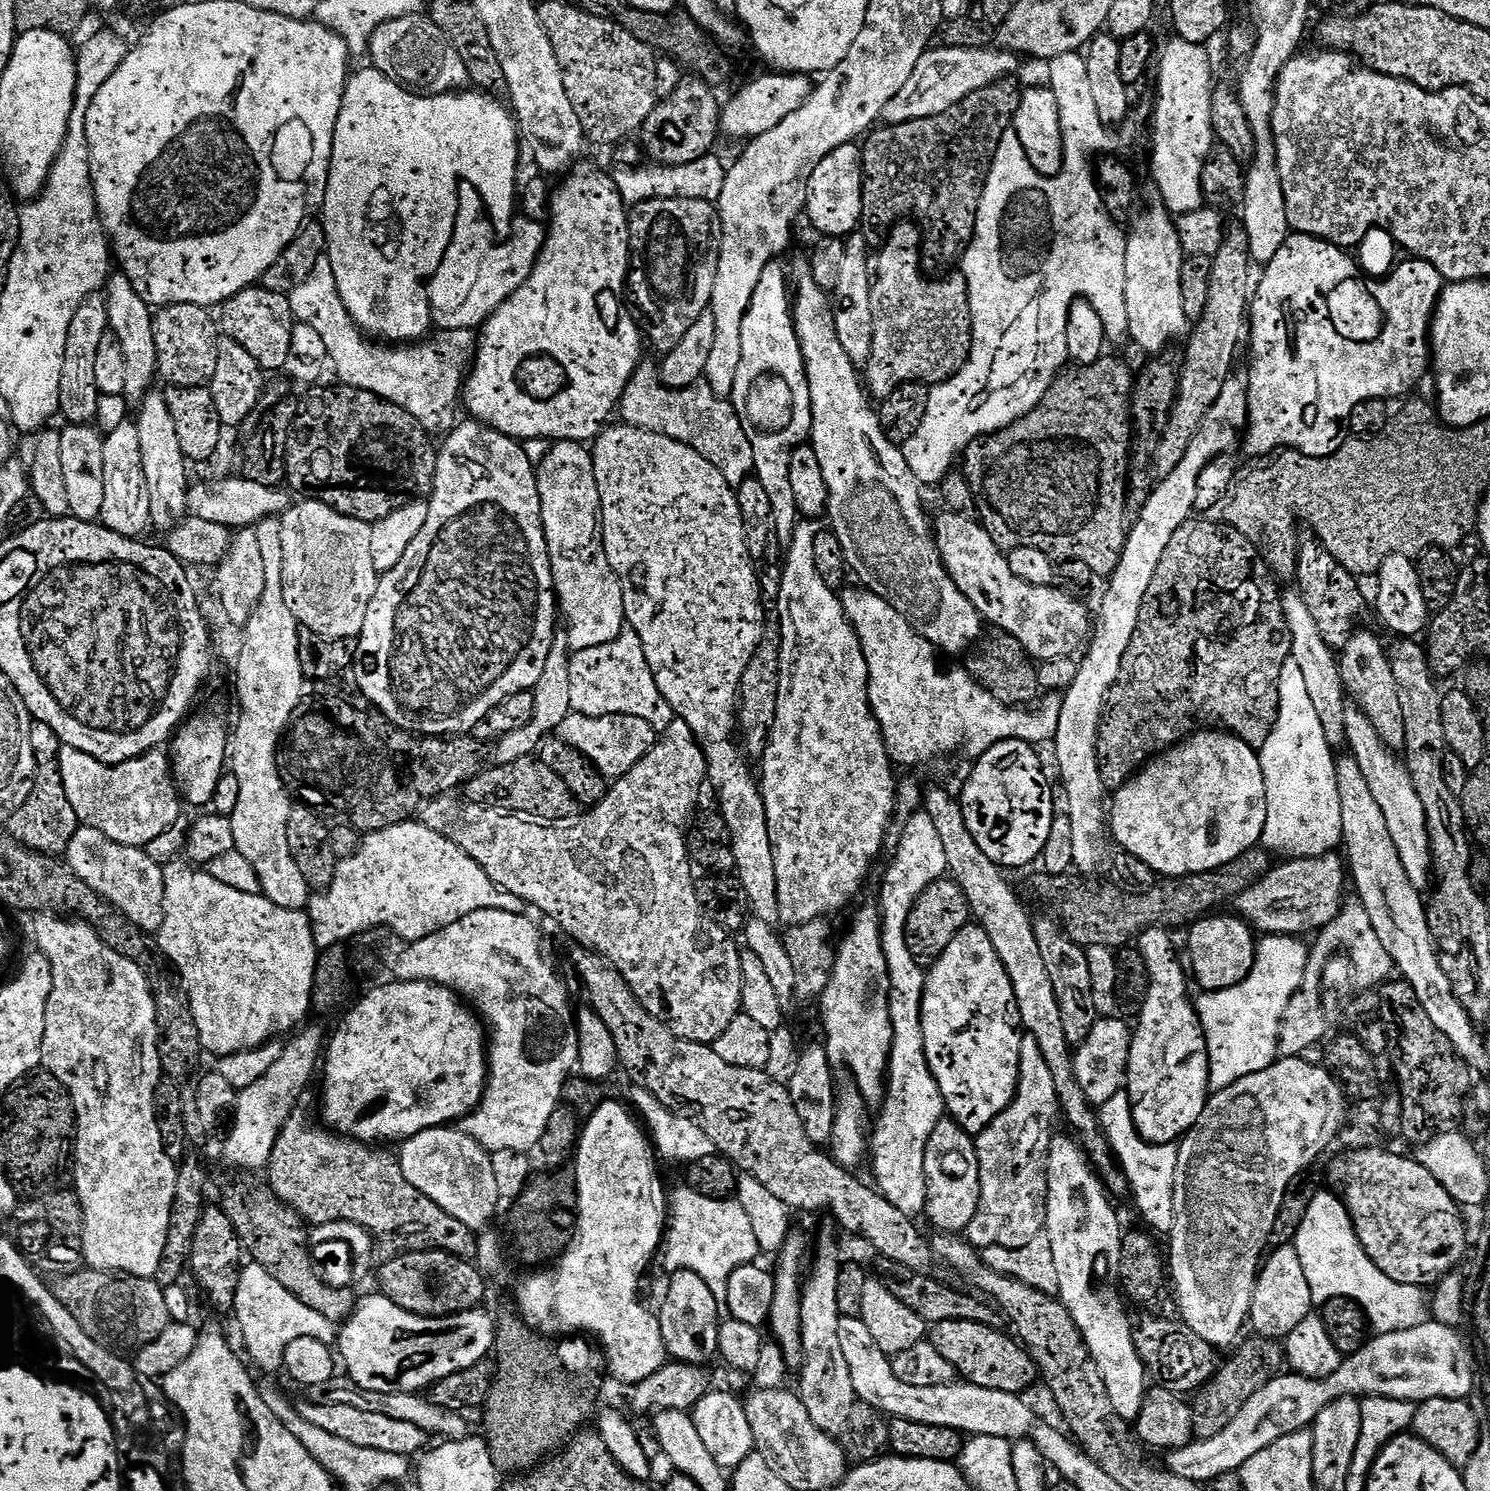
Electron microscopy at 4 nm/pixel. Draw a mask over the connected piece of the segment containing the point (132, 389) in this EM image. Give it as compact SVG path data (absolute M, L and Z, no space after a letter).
M116 270L108 277L106 285L106 299L108 301L108 327L116 336L116 340L122 346L122 355L126 357L126 390L123 394L125 401L129 400L133 406L139 406L144 396L153 391L157 383L158 350L154 346L154 326L152 318L153 309L134 290L130 278L126 274Z

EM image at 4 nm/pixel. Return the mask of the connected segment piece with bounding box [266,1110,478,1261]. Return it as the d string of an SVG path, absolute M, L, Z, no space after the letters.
M296 1110L278 1134L277 1144L270 1154L266 1167L267 1187L282 1201L293 1208L301 1218L312 1226L326 1222L354 1222L372 1235L381 1257L399 1256L402 1250L435 1250L448 1252L463 1260L475 1261L477 1233L466 1222L451 1217L406 1180L402 1166L395 1155L388 1152L372 1152L371 1143L341 1136L323 1127L315 1128L312 1120L302 1110Z

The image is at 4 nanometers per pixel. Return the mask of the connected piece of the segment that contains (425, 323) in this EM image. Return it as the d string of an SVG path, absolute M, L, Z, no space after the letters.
M367 66L361 72L353 71L348 78L348 85L344 91L344 97L342 98L342 110L338 110L338 122L334 126L334 142L332 143L332 165L328 171L328 185L326 186L326 198L324 199L324 207L322 209L322 223L326 230L326 242L328 243L328 250L326 255L330 258L330 266L334 270L334 282L336 283L336 292L342 298L342 306L346 306L346 310L350 314L352 321L357 324L360 331L367 334L372 338L379 338L384 342L420 342L425 339L433 331L434 323L432 317L432 310L429 307L429 289L426 285L432 279L432 276L439 273L442 267L442 261L446 254L447 247L451 244L451 239L454 238L455 230L460 230L460 222L455 222L458 216L458 212L464 212L462 206L456 206L460 204L460 200L464 200L464 204L468 204L468 200L478 202L486 202L490 217L488 222L492 224L500 224L500 232L496 232L496 240L492 240L492 244L488 248L492 248L492 252L499 251L499 248L503 248L508 241L512 240L515 235L515 231L507 228L508 225L508 212L518 212L518 184L516 188L516 171L520 168L520 148L522 152L522 141L520 138L520 129L516 126L516 117L512 115L511 111L507 107L504 108L499 99L495 96L488 95L486 92L479 90L461 90L459 92L447 92L441 96L418 96L414 92L409 92L408 89L401 86L401 84L394 83L390 78L386 78L386 74L382 74L375 68L375 66Z

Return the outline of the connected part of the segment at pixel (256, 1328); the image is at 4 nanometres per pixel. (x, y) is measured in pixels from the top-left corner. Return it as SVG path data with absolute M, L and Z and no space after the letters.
M249 1263L241 1271L236 1295L234 1319L240 1323L240 1336L244 1339L243 1351L247 1359L264 1372L280 1372L284 1366L286 1346L298 1338L318 1338L318 1342L332 1346L338 1340L338 1328L333 1321L322 1318L318 1310L310 1310L306 1302L298 1302L282 1282L274 1282L262 1266Z

